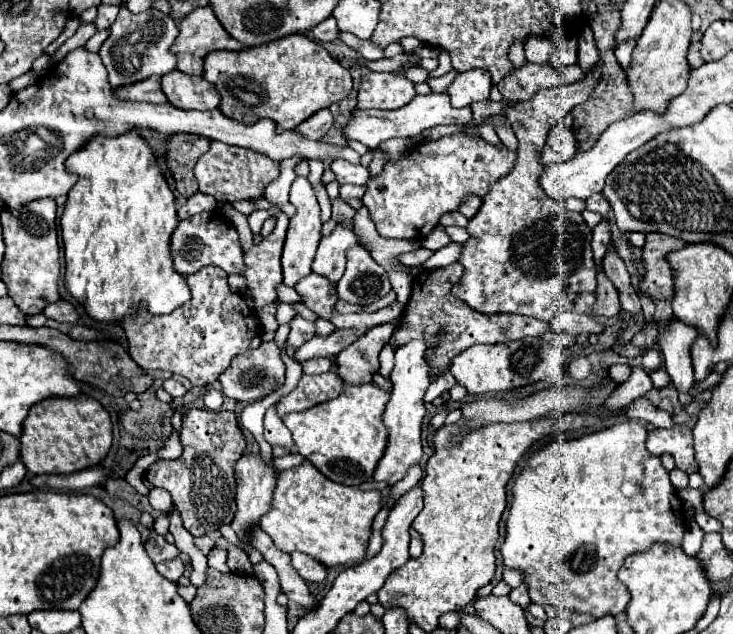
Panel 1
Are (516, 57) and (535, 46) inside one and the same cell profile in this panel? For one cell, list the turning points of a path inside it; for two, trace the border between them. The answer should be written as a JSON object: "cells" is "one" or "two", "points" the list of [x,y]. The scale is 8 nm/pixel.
{"cells":"two","points":[[523,44],[527,62]]}

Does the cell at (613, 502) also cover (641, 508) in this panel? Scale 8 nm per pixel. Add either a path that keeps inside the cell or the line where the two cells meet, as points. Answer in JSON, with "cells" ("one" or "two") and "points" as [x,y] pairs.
{"cells":"one","points":[[629,503]]}

